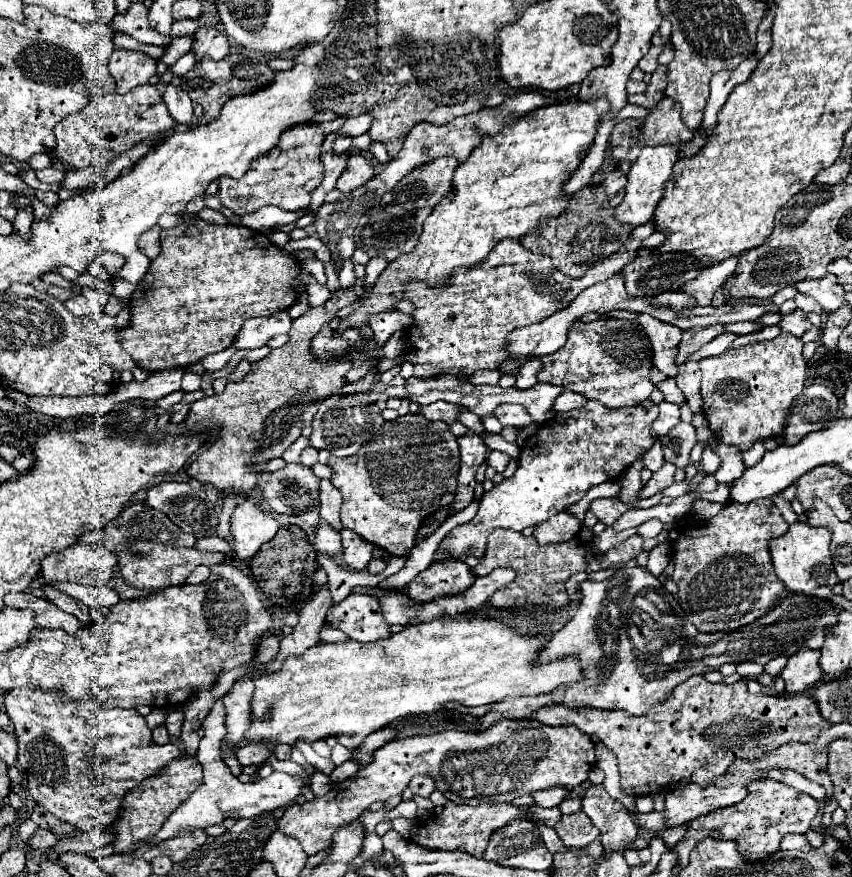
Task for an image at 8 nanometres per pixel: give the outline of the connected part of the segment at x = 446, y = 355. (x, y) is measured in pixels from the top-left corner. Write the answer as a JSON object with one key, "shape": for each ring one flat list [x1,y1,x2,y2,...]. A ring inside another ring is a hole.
{"shape":[[628,237,626,249,618,257,600,261,588,269,584,277,570,279,562,275,546,255,534,255,526,251,520,241,504,239,484,259,482,265,456,269,452,283,446,287,434,287,426,291,426,283,406,285,406,299,416,305,412,313,414,323,406,331,408,351,406,361,414,365,416,377,438,377,460,375,470,377,478,369,498,369,502,365,502,345,506,335,518,327,540,323,552,313,564,309,574,301,586,287,606,281,630,263,640,249,640,241]]}

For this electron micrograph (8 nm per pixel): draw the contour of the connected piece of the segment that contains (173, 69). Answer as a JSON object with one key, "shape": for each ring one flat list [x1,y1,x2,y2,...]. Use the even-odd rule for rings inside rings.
{"shape":[[186,53,186,55,180,57,174,65,170,65,168,71,170,71,172,75,186,75,186,73,194,67,194,63,196,63,196,61,194,61,194,55,192,55,192,53]]}

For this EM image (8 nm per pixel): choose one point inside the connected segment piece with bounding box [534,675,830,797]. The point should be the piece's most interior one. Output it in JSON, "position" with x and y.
{"position":[693,738]}

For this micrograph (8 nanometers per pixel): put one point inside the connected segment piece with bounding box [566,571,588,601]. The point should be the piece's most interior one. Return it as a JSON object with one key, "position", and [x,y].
{"position":[572,584]}

